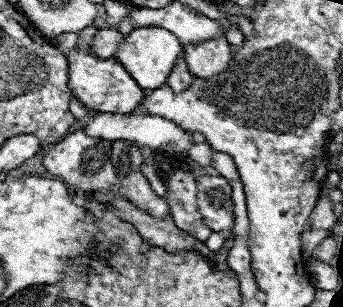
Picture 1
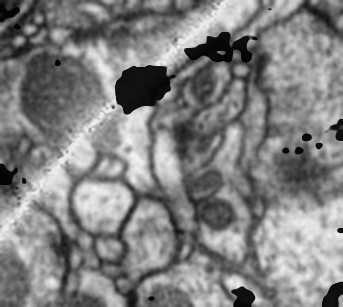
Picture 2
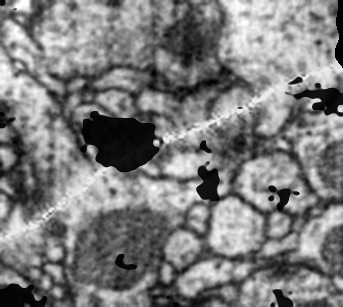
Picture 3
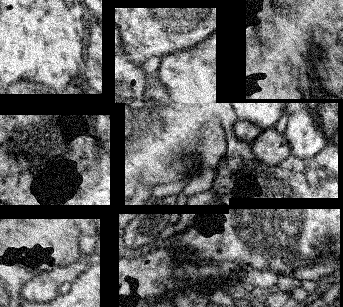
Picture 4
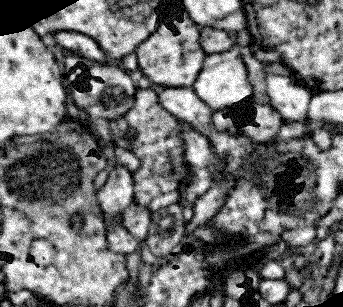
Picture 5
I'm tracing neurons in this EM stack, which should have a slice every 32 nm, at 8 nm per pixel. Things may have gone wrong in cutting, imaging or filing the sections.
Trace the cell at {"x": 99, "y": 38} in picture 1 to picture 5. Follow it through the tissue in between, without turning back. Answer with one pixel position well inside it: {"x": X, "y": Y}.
{"x": 212, "y": 40}

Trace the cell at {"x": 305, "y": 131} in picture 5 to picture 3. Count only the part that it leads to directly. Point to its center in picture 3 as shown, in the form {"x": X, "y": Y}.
{"x": 166, "y": 273}

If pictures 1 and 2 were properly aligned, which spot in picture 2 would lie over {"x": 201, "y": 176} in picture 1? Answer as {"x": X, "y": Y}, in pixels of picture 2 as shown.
{"x": 188, "y": 110}

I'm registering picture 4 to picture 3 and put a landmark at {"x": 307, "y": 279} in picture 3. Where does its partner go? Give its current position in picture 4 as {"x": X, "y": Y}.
{"x": 325, "y": 18}

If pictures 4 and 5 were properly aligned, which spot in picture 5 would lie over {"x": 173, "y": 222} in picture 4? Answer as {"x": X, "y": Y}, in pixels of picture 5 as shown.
{"x": 190, "y": 216}

